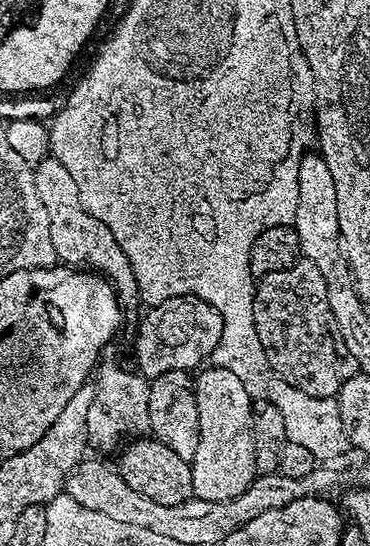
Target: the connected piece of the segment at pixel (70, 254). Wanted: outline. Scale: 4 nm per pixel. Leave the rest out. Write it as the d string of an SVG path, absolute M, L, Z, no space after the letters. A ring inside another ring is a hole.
M47 157L35 164L32 176L34 185L38 185L38 197L42 197L42 205L46 205L46 213L50 217L50 238L54 241L57 260L77 269L102 273L116 291L121 304L135 304L140 290L132 263L126 253L122 253L122 245L118 245L114 233L110 233L110 229L106 229L106 225L102 225L102 221L82 205L82 197L70 169L55 157Z

